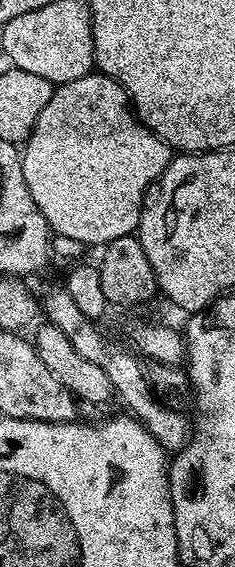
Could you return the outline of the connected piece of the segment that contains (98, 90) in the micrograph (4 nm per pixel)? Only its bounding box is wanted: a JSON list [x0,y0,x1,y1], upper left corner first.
[20,72,172,248]

